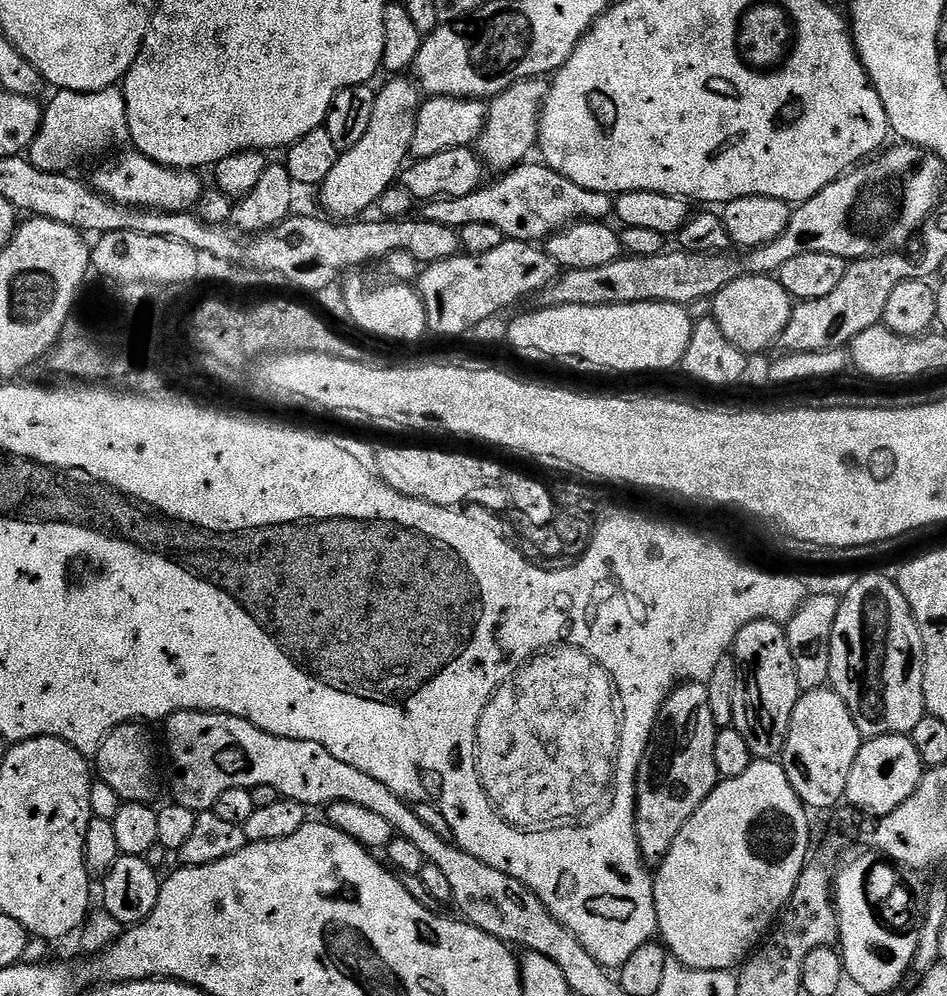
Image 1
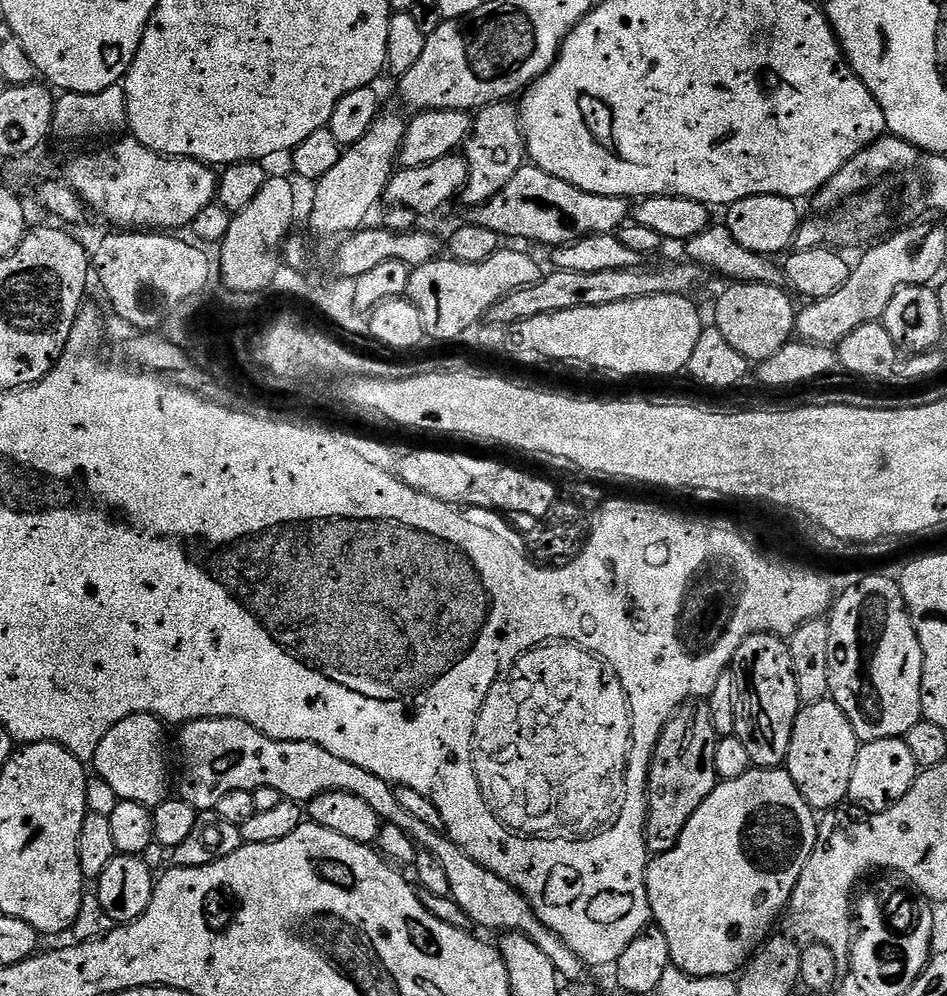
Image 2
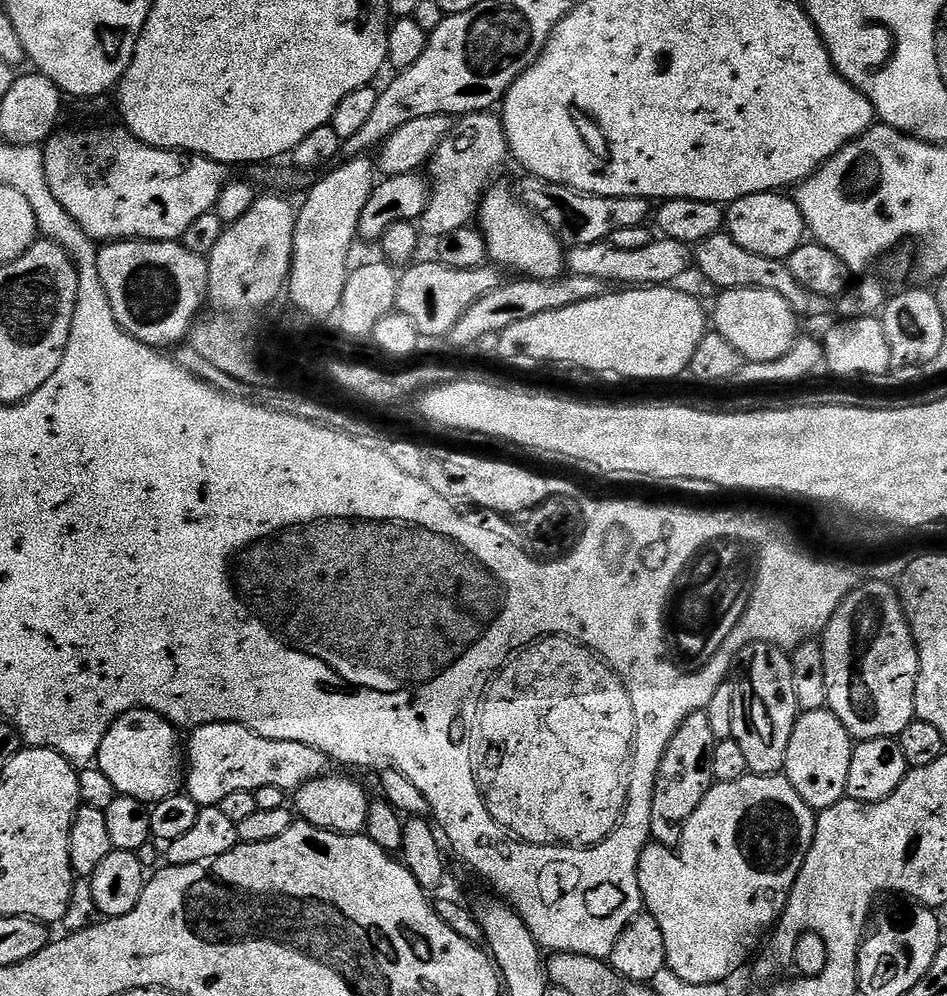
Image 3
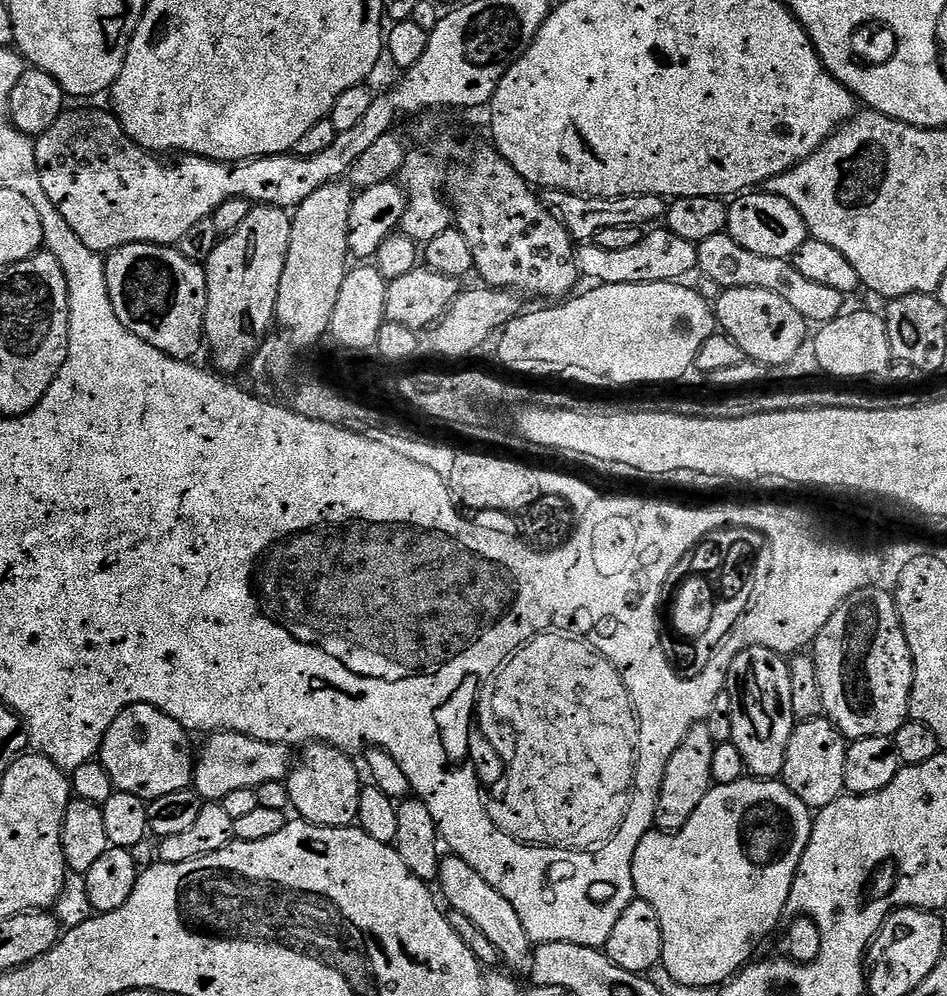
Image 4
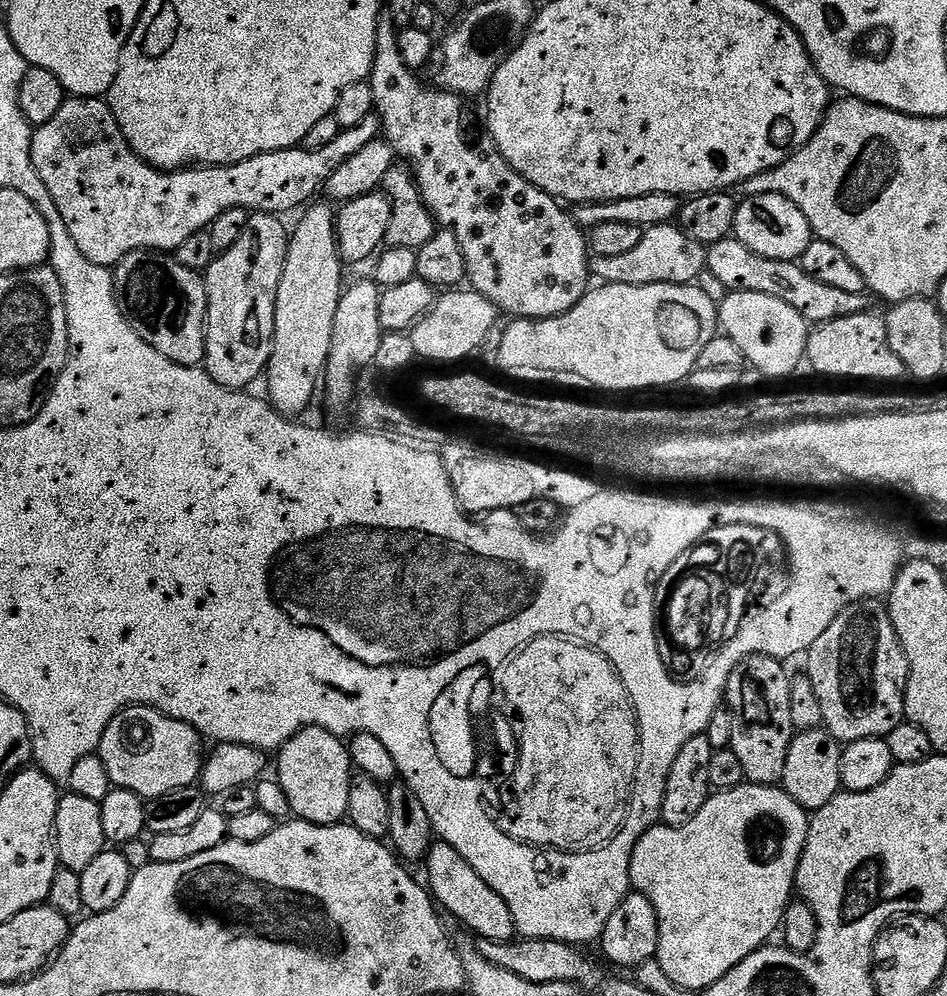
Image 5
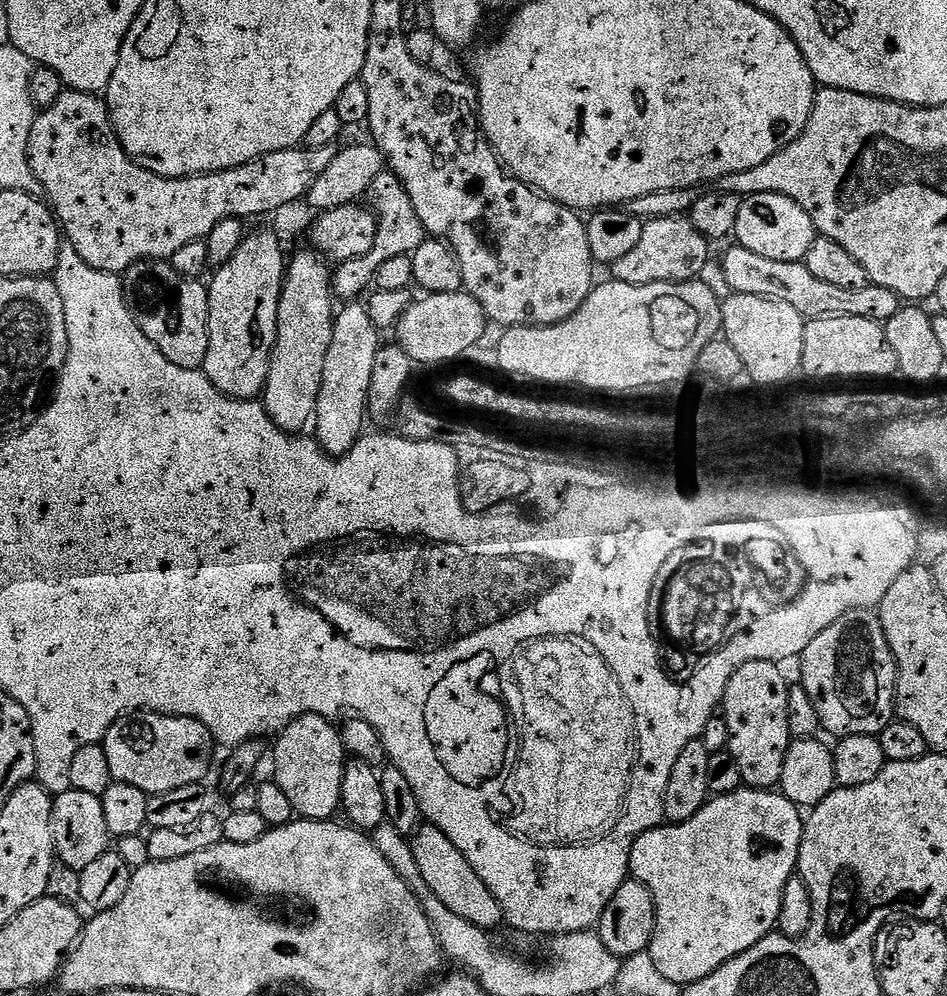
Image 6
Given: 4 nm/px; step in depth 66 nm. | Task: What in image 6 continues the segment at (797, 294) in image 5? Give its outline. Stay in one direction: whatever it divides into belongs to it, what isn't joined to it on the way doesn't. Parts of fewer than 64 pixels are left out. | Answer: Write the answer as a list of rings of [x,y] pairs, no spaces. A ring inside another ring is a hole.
[[[731,247],[725,250],[720,260],[720,276],[729,288],[727,291],[737,296],[757,296],[786,302],[808,320],[817,320],[820,316],[857,316],[870,318],[882,325],[894,318],[902,306],[900,296],[894,294],[894,290],[886,290],[886,286],[869,282],[866,290],[841,290],[814,278],[803,262],[774,262],[774,258],[762,258],[762,254],[754,254],[754,250]]]

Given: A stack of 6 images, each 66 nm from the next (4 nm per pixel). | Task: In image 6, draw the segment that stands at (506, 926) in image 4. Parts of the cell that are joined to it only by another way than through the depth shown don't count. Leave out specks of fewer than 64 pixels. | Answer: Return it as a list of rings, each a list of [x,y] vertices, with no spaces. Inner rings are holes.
[[[424,822],[416,829],[410,840],[414,850],[414,862],[418,862],[418,871],[422,874],[422,882],[434,890],[434,894],[446,906],[446,910],[451,910],[454,914],[459,914],[461,918],[466,918],[466,922],[474,922],[474,926],[495,930],[504,924],[502,906],[490,890],[486,890],[486,882],[478,878],[474,866],[462,858],[462,850],[442,834],[434,825]]]

